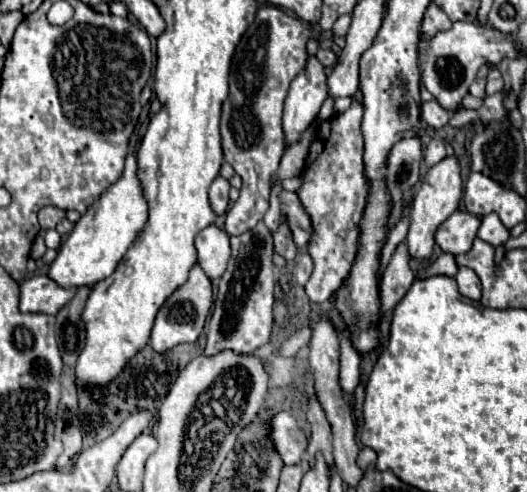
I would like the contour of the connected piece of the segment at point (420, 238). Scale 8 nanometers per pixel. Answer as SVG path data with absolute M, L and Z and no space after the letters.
M455 155L441 159L437 165L433 165L425 173L425 177L423 177L423 181L421 181L421 185L415 193L413 207L411 207L411 223L409 223L409 233L407 233L409 255L413 255L417 259L431 257L431 251L433 251L433 245L435 245L433 235L435 235L437 227L459 207L461 195L463 195L461 165L459 165L459 159Z

